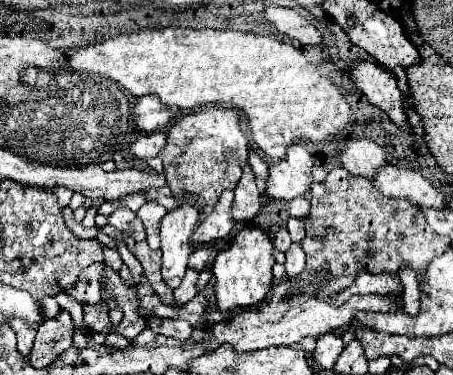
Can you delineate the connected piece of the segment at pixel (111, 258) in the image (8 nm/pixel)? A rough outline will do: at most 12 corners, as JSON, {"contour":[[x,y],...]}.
{"contour":[[103,244],[107,264],[119,271],[123,265],[118,251]]}

